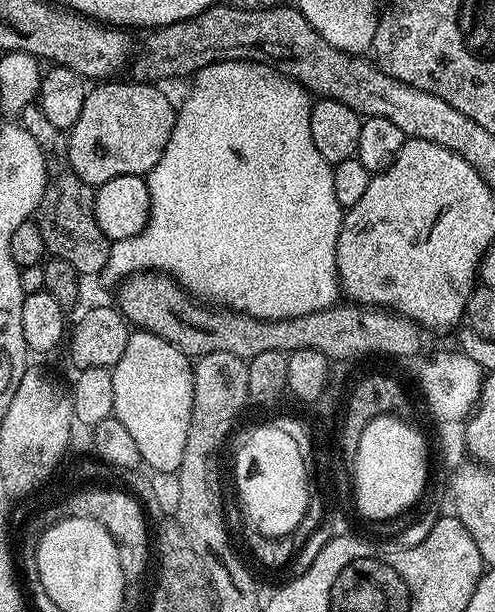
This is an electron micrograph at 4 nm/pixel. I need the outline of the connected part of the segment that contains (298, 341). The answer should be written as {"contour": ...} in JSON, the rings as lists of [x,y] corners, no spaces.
{"contour":[[[138,271],[136,275],[129,275],[122,280],[117,290],[118,309],[132,328],[148,331],[169,341],[188,357],[231,353],[250,361],[257,357],[257,353],[317,349],[317,353],[321,353],[328,361],[356,361],[362,355],[411,355],[419,347],[420,324],[382,307],[343,301],[324,311],[305,313],[292,319],[258,319],[239,311],[208,305],[185,290],[172,275],[164,275],[161,271]]]}

